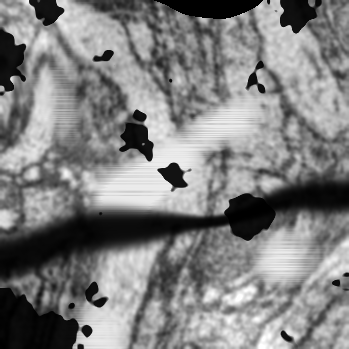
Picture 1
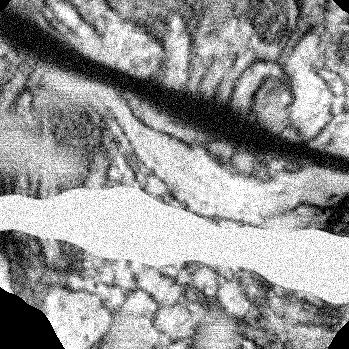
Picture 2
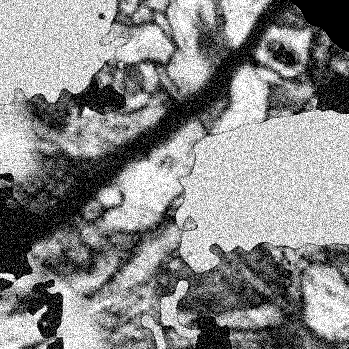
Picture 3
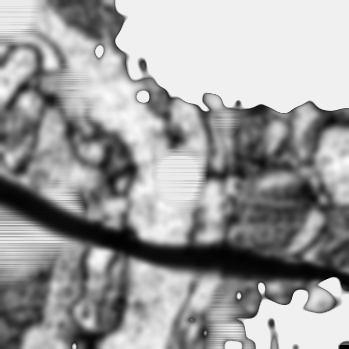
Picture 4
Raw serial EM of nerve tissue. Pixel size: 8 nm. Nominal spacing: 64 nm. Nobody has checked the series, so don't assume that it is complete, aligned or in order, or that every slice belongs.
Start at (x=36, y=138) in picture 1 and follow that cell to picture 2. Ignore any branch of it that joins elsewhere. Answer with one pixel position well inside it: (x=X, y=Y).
(x=311, y=101)

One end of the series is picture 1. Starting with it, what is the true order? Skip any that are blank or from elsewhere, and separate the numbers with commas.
1, 2, 3, 4

